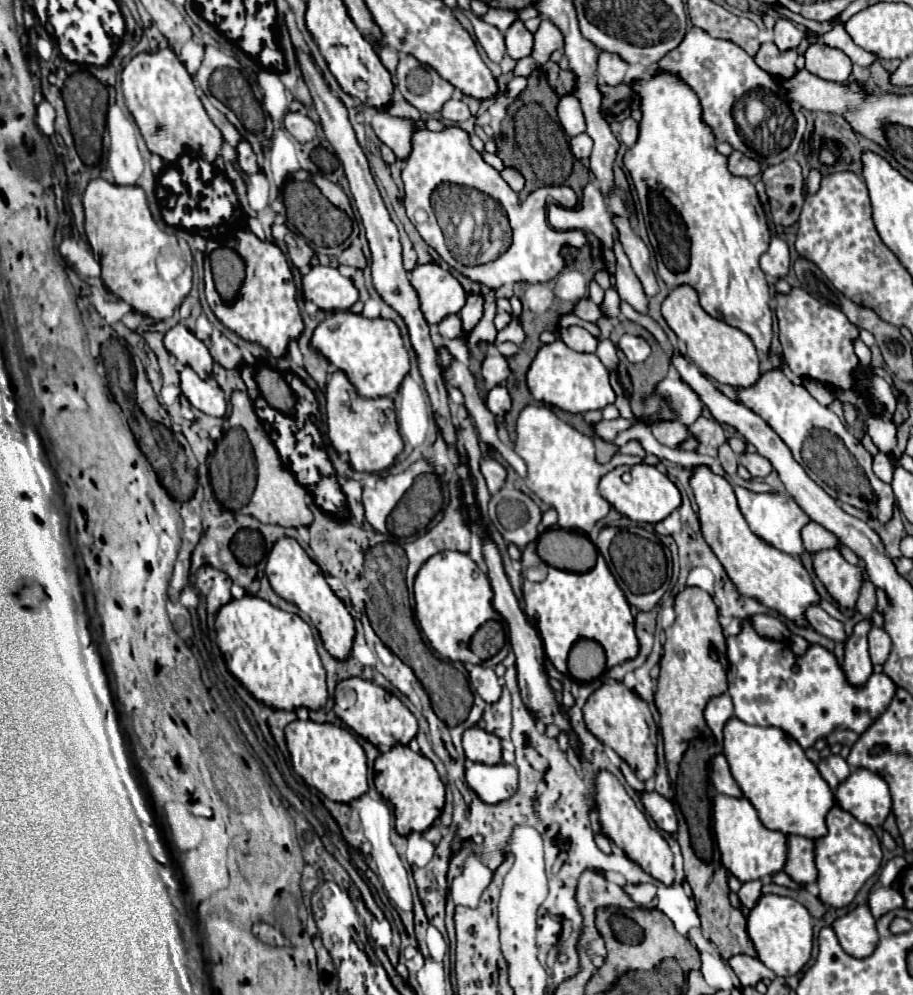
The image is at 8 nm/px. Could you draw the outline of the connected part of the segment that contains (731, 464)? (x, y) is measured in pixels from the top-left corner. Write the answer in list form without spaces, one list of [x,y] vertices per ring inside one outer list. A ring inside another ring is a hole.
[[[723,444],[719,448],[719,462],[725,468],[725,472],[729,474],[737,474],[737,456],[735,452],[729,448],[729,444]]]

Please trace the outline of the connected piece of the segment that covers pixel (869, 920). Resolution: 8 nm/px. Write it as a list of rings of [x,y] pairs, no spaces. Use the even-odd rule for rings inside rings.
[[[859,904],[847,916],[837,918],[831,928],[837,934],[841,948],[855,958],[867,958],[875,952],[879,936],[875,930],[875,918],[867,904]]]

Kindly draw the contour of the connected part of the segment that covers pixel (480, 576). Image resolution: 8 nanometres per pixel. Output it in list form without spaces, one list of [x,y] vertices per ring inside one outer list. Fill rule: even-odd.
[[[439,552],[439,556],[431,556],[431,560],[427,560],[415,576],[413,596],[415,618],[435,652],[451,662],[473,662],[475,656],[469,650],[471,636],[487,620],[497,620],[499,614],[491,604],[493,592],[489,580],[469,558],[469,554]]]

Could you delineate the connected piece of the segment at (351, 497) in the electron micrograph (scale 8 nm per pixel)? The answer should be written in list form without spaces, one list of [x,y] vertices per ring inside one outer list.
[[[345,480],[341,484],[341,490],[345,494],[345,500],[347,500],[347,508],[349,508],[349,514],[353,516],[355,522],[363,522],[365,520],[365,514],[363,514],[363,506],[361,506],[361,484],[357,480]]]

